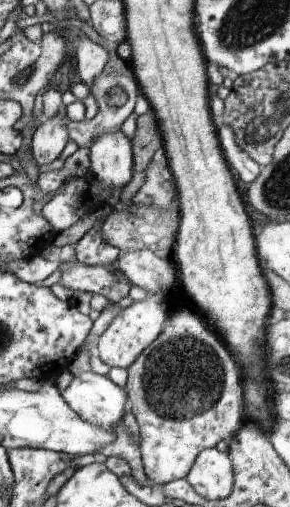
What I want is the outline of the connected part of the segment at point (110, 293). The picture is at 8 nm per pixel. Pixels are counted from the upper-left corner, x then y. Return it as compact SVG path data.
M75 263L72 269L62 272L61 280L65 287L86 292L96 292L107 295L110 300L116 302L121 297L128 296L131 289L129 278L122 274L123 281L105 266L86 266Z

